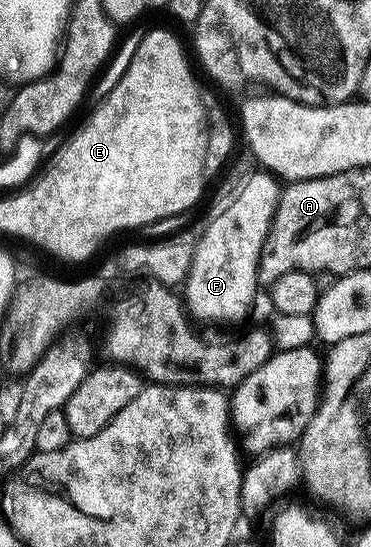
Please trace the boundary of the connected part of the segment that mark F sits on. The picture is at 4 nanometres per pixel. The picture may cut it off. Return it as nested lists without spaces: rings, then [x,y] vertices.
[[[259,168],[247,188],[219,216],[208,219],[209,227],[197,238],[197,247],[191,260],[189,275],[183,283],[183,305],[190,319],[201,322],[241,322],[249,314],[253,301],[257,298],[259,283],[257,265],[261,259],[261,249],[267,240],[269,226],[277,211],[277,202],[281,198],[282,187],[272,173]]]

